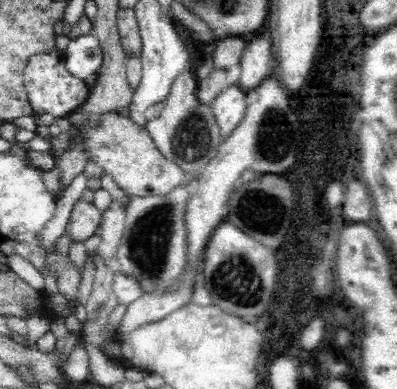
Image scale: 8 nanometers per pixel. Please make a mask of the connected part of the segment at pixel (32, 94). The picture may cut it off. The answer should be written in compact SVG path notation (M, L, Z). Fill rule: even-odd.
M57 49L35 53L29 58L24 68L24 85L34 114L39 116L52 114L57 119L75 112L87 100L90 93L90 87L86 82L67 70L64 54L59 53Z

